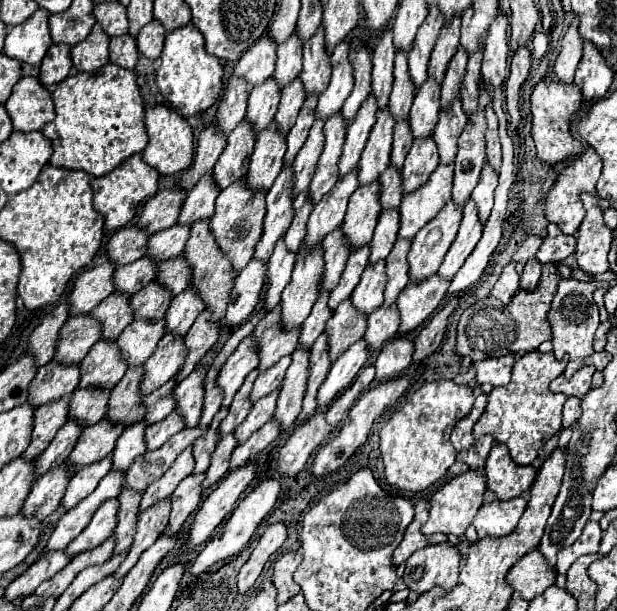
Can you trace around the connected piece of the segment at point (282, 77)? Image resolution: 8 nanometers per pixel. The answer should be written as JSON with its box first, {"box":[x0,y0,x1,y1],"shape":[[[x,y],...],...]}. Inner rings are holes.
{"box":[273,33,301,89],"shape":[[[293,33],[291,39],[281,43],[277,47],[277,63],[275,63],[275,73],[273,79],[279,85],[279,89],[287,87],[291,79],[295,79],[301,71],[301,41]]]}

